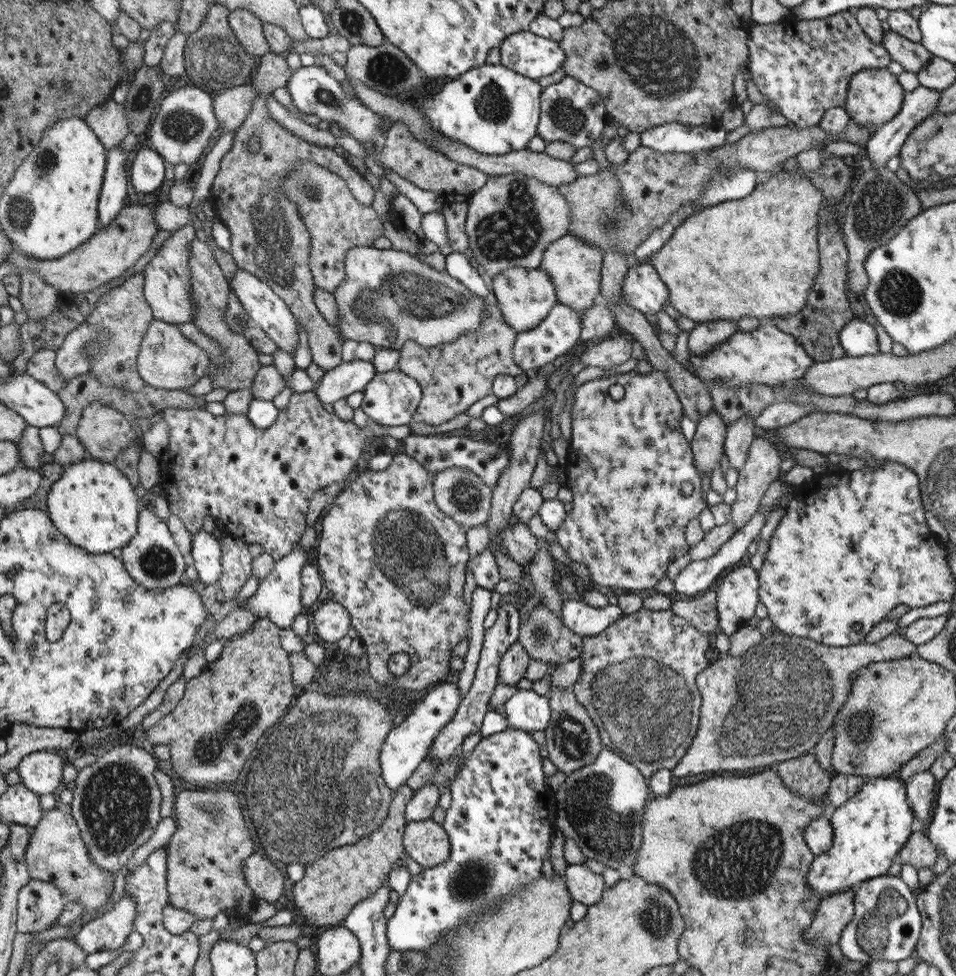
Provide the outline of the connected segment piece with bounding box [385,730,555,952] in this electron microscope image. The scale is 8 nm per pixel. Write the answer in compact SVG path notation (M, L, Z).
M505 730L505 732L499 732L499 734L493 734L489 738L481 738L479 744L471 750L471 754L467 754L467 760L465 764L461 764L461 770L457 774L457 778L451 782L451 806L447 808L445 812L445 822L441 824L443 830L449 834L449 846L451 846L451 852L449 852L449 860L443 862L441 866L433 866L433 868L423 868L421 874L417 874L403 898L399 898L397 902L397 908L393 912L393 916L385 922L385 940L387 940L387 946L389 950L393 952L405 952L405 950L413 950L413 952L423 952L427 950L431 944L435 944L439 940L441 934L449 932L449 930L457 930L457 924L461 924L461 920L467 920L471 916L481 916L485 914L493 904L497 904L499 898L507 896L511 890L519 890L521 886L537 880L537 874L539 874L539 868L541 868L541 856L547 854L547 840L549 840L549 834L551 834L551 828L555 828L553 824L553 800L555 798L555 792L551 792L545 782L543 782L543 772L541 772L541 758L539 758L539 752L537 752L537 744L533 742L533 738L525 732L519 732L519 730Z

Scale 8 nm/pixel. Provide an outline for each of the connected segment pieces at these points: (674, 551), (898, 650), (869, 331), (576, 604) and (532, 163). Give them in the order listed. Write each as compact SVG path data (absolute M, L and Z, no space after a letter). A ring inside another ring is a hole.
M651 370L647 376L627 372L597 378L577 388L575 404L571 408L571 440L567 442L569 452L565 464L565 486L573 492L573 508L565 516L565 522L555 530L555 542L567 556L565 562L557 564L557 570L575 580L577 588L581 588L579 594L591 590L595 584L647 594L663 578L667 564L687 552L683 528L709 504L701 494L701 476L693 464L691 444L687 444L679 430L681 416L683 408L677 392L669 384L669 378L659 370ZM611 384L623 388L623 398L617 402L611 400L607 392ZM683 482L693 484L691 496L681 496L679 486ZM575 568L585 568L589 576L579 578Z
M889 634L875 644L853 644L847 648L831 648L803 638L765 638L757 646L751 646L741 658L721 656L709 668L697 674L697 690L701 690L701 712L697 734L685 756L671 770L677 782L683 776L701 772L745 772L749 768L775 768L781 762L797 760L809 754L823 734L833 726L837 712L849 698L849 684L859 668L873 662L891 662L913 656L917 644L903 634Z
M853 318L849 324L845 324L845 328L839 332L839 340L849 356L879 354L877 334L875 334L873 326L865 320Z
M569 598L561 608L561 622L577 636L581 638L595 638L605 632L615 620L623 616L623 610L619 606L605 606L605 608L593 608L585 602L579 602L579 598Z
M313 52L313 58L315 58L315 66L317 66L317 68L323 68L323 70L325 70L329 76L333 76L335 80L339 80L339 82L349 82L351 88L353 88L353 92L355 92L355 96L357 96L369 110L377 112L377 114L383 116L383 118L389 118L391 124L399 122L399 124L407 126L409 134L411 134L415 140L423 142L423 144L425 144L427 148L431 148L433 152L439 152L439 154L447 156L449 160L453 160L453 162L457 162L457 164L475 168L475 170L479 170L479 172L483 172L483 174L487 174L487 176L523 174L523 176L529 176L529 178L535 178L537 182L543 182L545 186L555 186L555 188L559 188L559 186L569 186L569 184L575 184L577 180L581 180L581 176L575 172L575 166L573 166L571 162L549 158L545 152L531 152L531 150L525 148L525 150L521 150L521 152L509 152L509 154L505 154L505 156L487 156L487 154L479 154L479 152L475 152L473 148L469 148L467 144L463 144L463 142L459 142L459 140L455 140L455 138L445 136L439 128L433 128L431 122L429 122L429 118L427 118L421 110L417 110L413 104L409 104L407 98L397 98L397 96L391 98L391 96L385 96L385 94L381 94L381 92L371 90L367 84L363 84L363 82L359 82L359 80L347 76L347 74L345 74L345 66L343 66L343 68L337 66L329 56L323 56L323 54Z

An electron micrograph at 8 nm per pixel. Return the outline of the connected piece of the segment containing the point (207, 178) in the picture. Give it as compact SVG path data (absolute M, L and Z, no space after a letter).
M229 130L225 134L219 134L215 146L211 148L211 152L203 158L203 164L201 164L201 170L199 170L199 180L195 184L195 198L193 202L187 206L187 210L193 212L197 200L201 198L209 198L209 192L211 192L211 186L213 186L213 180L219 172L219 164L221 164L221 158L231 150L233 146L233 138L235 138L235 130Z

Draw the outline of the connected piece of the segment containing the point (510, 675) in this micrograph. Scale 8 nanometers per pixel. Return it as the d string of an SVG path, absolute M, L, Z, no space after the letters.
M519 642L511 644L499 662L499 676L497 676L499 684L517 688L517 684L525 678L529 660L531 660L529 654L525 652L525 648Z

